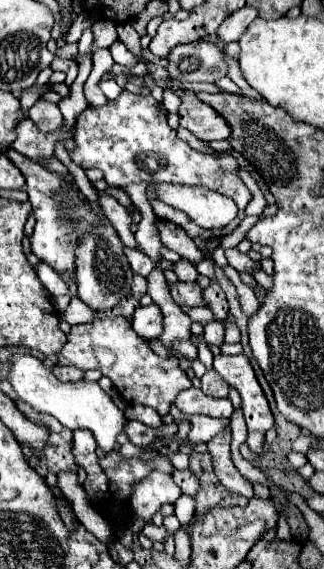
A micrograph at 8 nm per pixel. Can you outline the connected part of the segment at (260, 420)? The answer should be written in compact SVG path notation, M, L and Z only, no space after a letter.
M245 354L237 356L215 356L213 368L227 380L241 396L243 400L243 416L249 428L247 434L247 446L251 452L263 454L263 442L265 432L275 426L273 414L269 408L269 402L255 378L255 372L249 364L249 358Z

